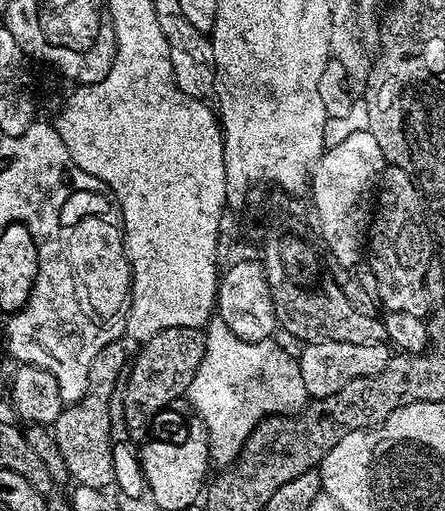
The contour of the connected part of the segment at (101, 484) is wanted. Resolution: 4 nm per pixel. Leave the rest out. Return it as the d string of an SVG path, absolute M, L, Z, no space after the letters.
M118 340L98 351L92 364L92 374L88 376L88 390L82 395L82 399L65 404L54 422L54 436L68 467L68 476L82 487L107 490L114 482L110 395L117 392L130 357L130 353L124 350L124 344L123 340Z

